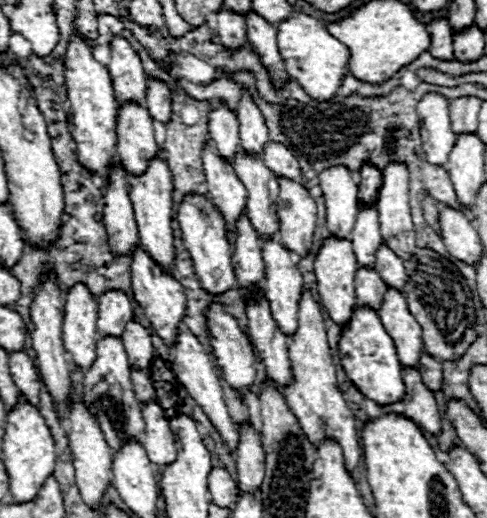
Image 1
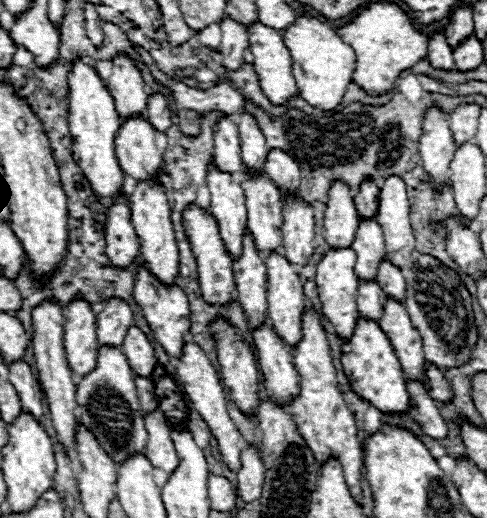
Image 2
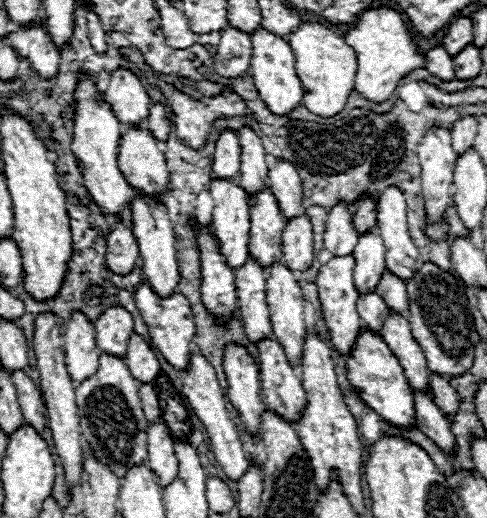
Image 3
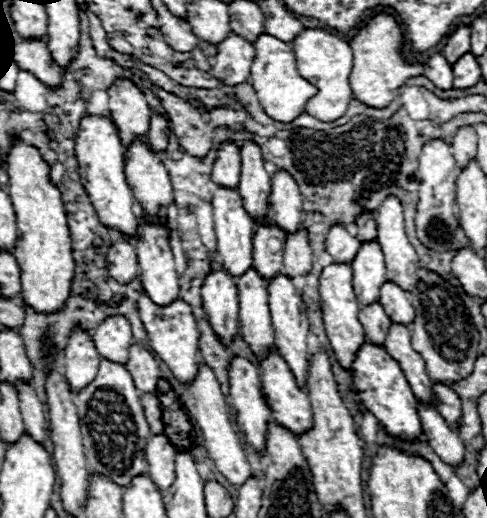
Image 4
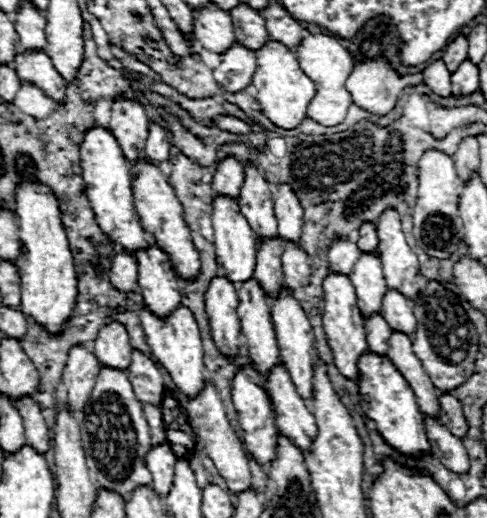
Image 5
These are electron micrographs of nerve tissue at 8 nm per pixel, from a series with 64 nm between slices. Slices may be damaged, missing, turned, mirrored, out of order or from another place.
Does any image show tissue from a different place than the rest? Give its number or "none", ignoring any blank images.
none

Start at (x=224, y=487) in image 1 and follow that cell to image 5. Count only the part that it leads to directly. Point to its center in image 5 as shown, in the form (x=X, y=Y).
(x=217, y=508)

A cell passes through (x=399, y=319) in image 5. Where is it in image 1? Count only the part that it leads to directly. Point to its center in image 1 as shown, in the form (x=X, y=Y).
(x=389, y=264)

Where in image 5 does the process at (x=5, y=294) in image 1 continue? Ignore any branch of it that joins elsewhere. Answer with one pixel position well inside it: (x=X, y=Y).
(x=11, y=321)

